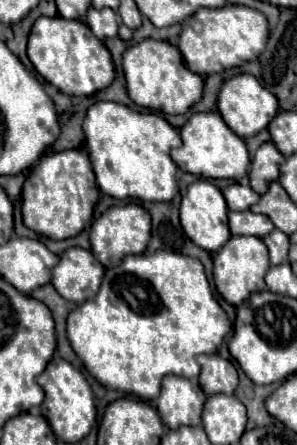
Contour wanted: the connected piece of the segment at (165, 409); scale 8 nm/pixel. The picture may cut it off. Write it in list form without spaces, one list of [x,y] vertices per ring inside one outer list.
[[[166,375],[162,379],[162,391],[156,409],[168,429],[178,429],[182,425],[200,425],[204,399],[206,395],[196,379]]]

